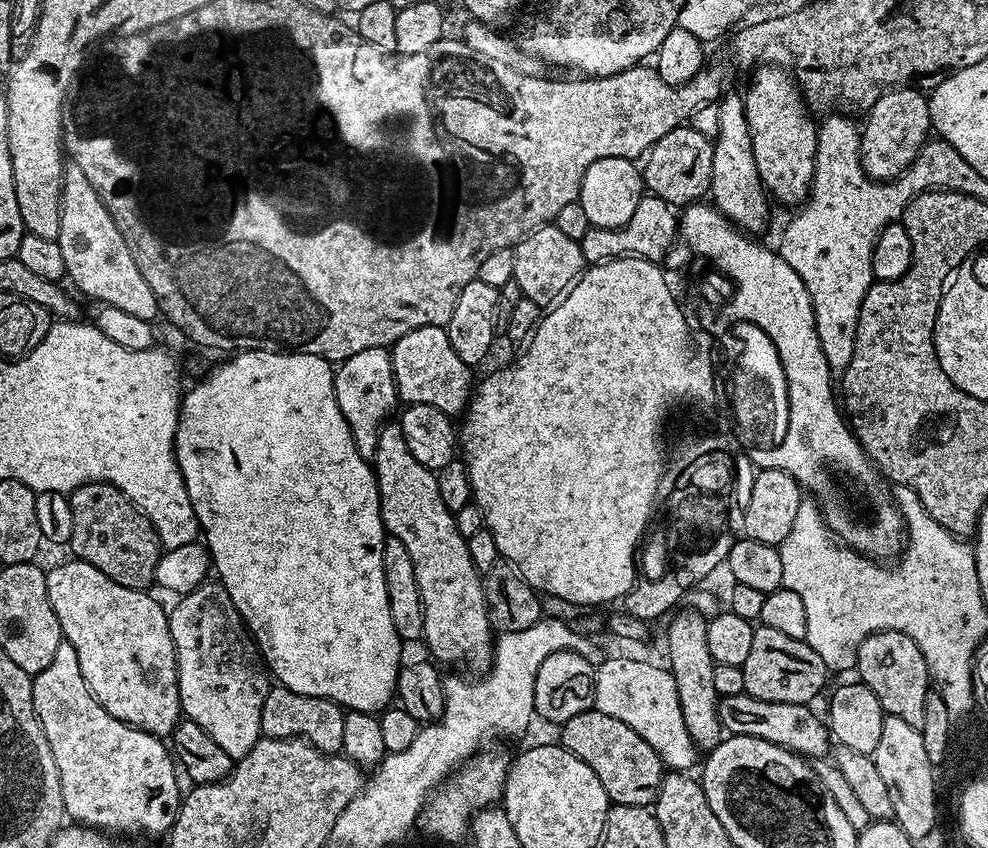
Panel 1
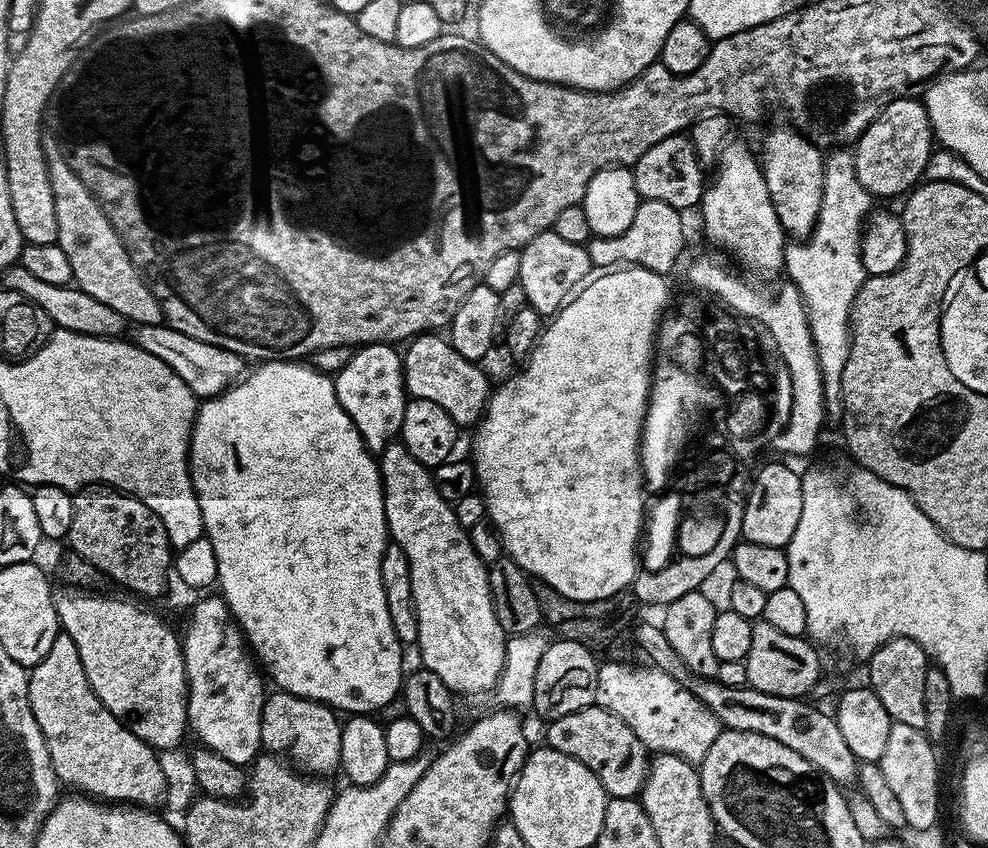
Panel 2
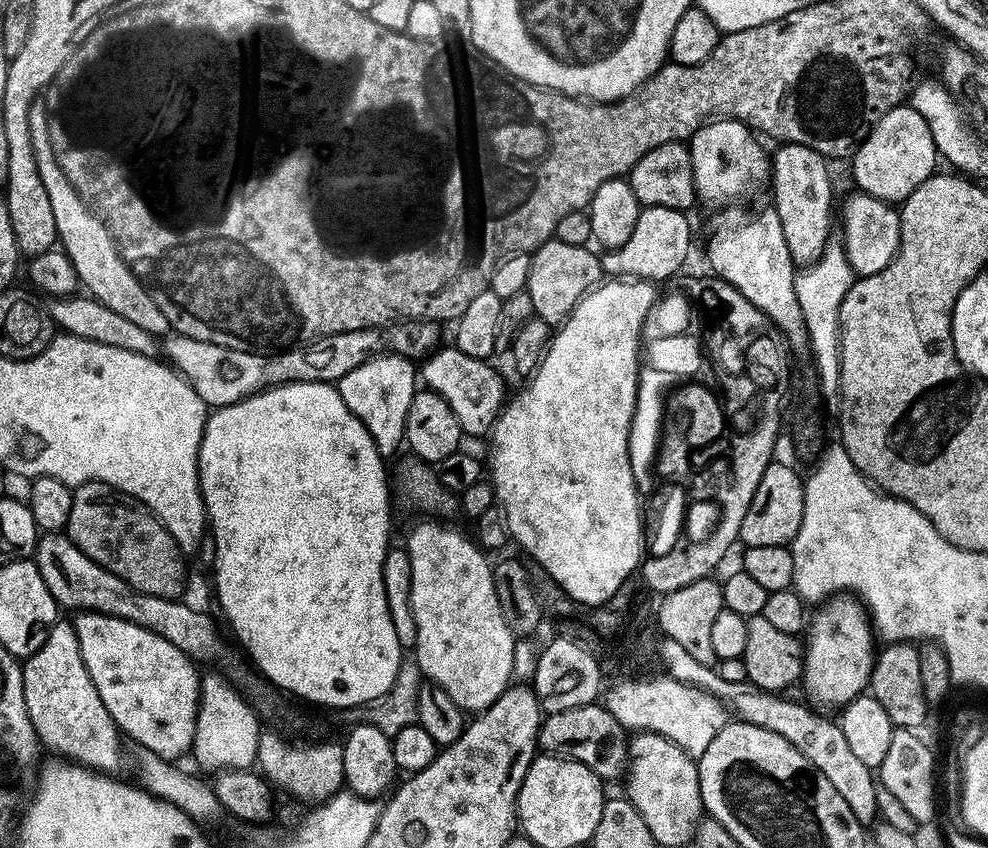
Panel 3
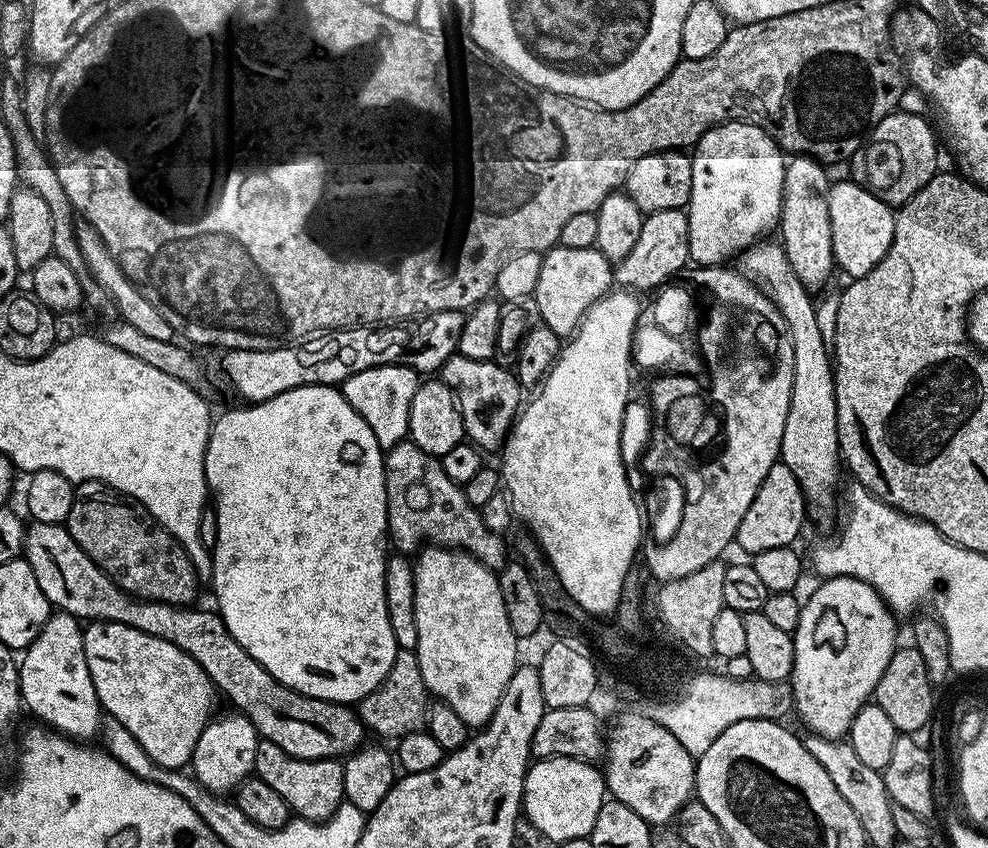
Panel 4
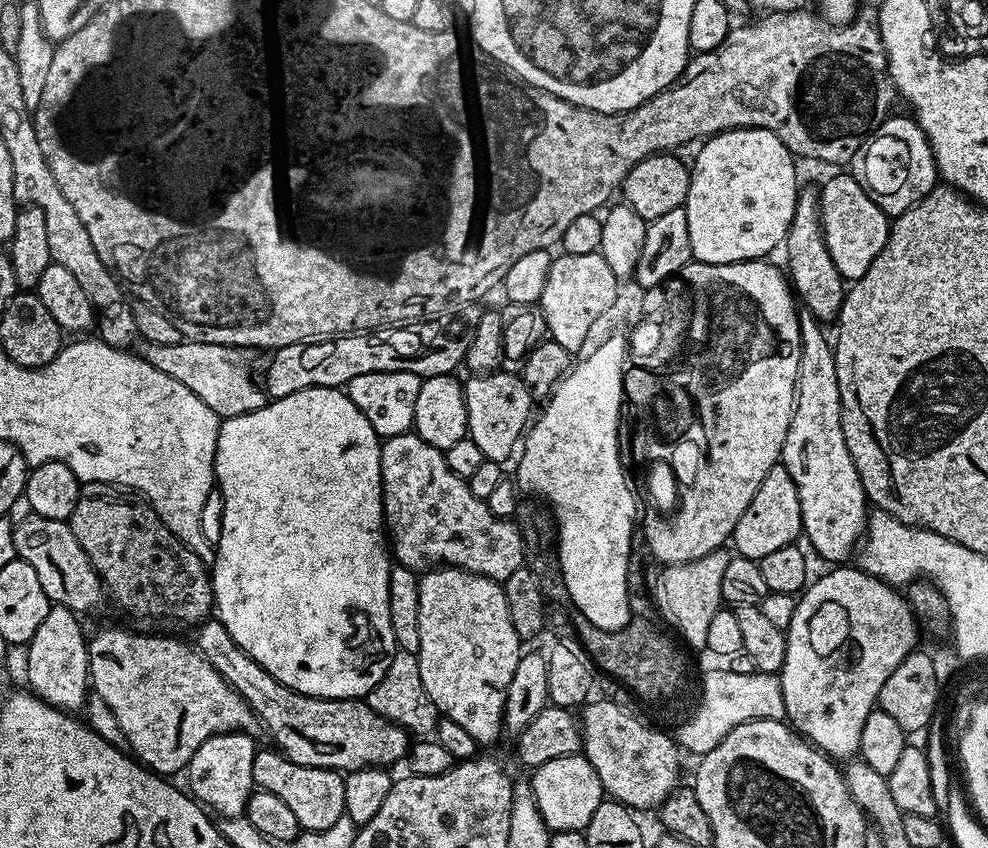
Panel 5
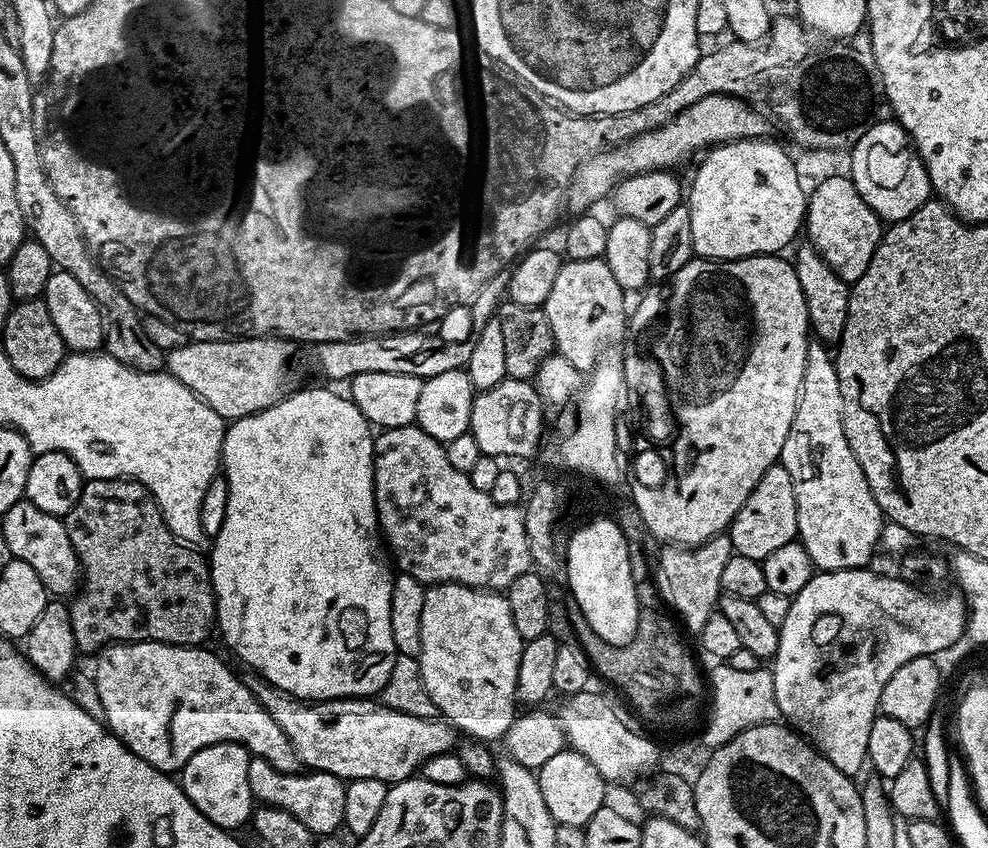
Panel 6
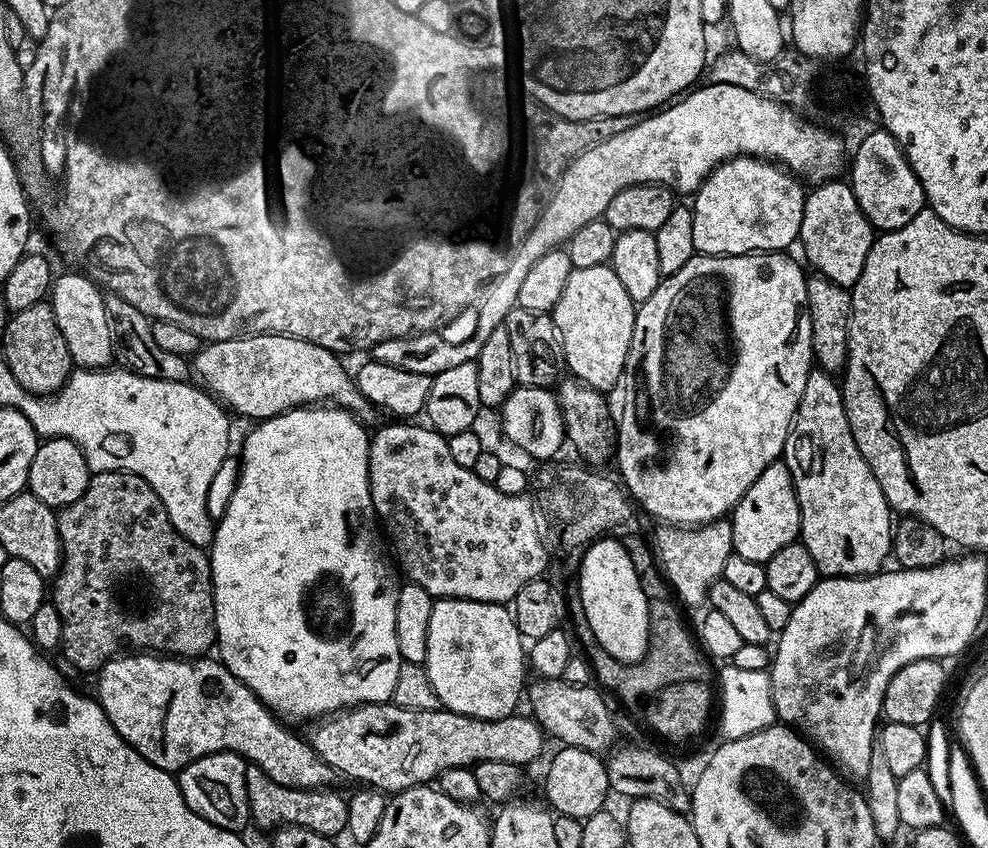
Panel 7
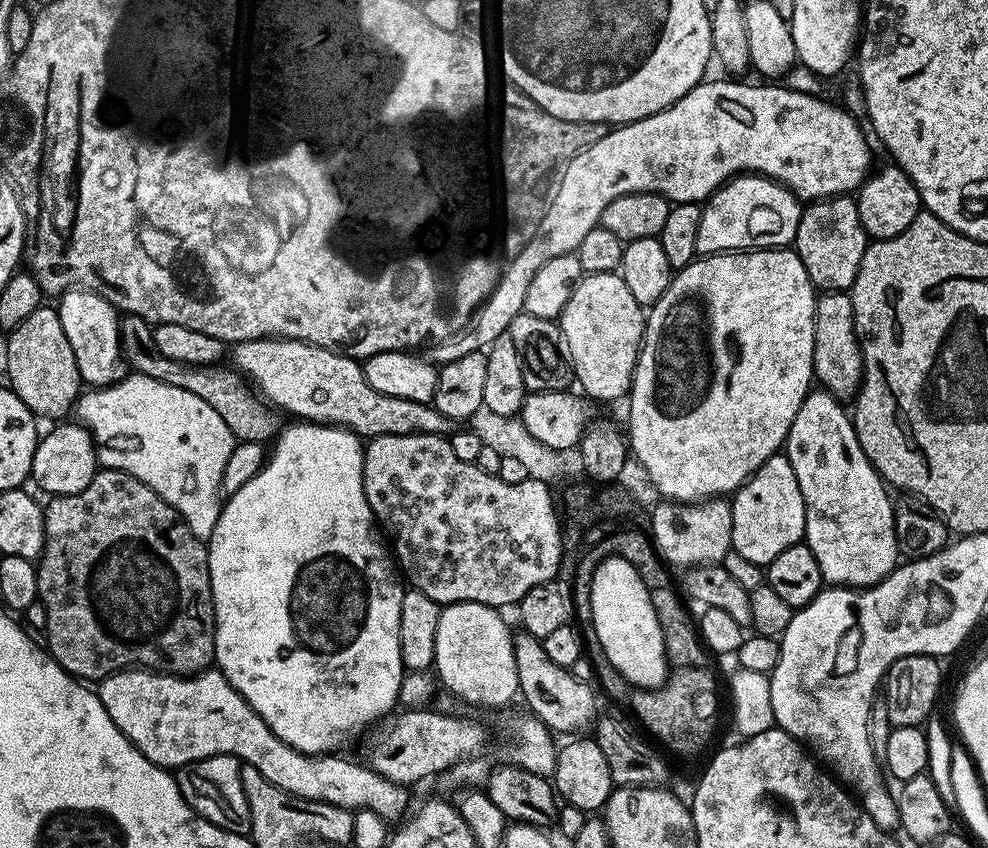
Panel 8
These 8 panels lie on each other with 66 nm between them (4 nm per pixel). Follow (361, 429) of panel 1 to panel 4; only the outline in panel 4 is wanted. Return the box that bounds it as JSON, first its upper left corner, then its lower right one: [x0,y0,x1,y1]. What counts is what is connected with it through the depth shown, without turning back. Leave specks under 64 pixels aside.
[342,364,422,449]

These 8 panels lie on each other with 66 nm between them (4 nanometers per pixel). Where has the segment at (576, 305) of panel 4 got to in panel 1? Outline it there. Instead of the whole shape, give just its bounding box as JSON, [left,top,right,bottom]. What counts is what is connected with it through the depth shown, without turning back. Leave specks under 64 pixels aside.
[512,223,585,306]

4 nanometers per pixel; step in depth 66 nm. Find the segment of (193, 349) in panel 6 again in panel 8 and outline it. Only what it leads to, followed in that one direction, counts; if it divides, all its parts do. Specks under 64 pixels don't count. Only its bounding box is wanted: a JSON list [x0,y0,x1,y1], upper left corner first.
[231,338,452,440]

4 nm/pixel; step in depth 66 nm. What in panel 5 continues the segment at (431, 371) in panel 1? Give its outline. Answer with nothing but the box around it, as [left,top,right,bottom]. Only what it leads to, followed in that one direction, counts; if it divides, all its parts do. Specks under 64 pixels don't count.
[463,371,534,461]

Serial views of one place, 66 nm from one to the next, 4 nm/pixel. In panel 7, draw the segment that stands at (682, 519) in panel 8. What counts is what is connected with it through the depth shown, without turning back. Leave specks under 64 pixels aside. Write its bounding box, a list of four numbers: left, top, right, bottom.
[654,519,732,608]

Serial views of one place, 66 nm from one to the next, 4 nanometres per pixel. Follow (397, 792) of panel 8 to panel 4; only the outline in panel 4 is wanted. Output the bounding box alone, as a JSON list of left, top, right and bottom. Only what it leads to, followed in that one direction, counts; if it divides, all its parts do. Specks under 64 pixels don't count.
[84,620,218,770]

